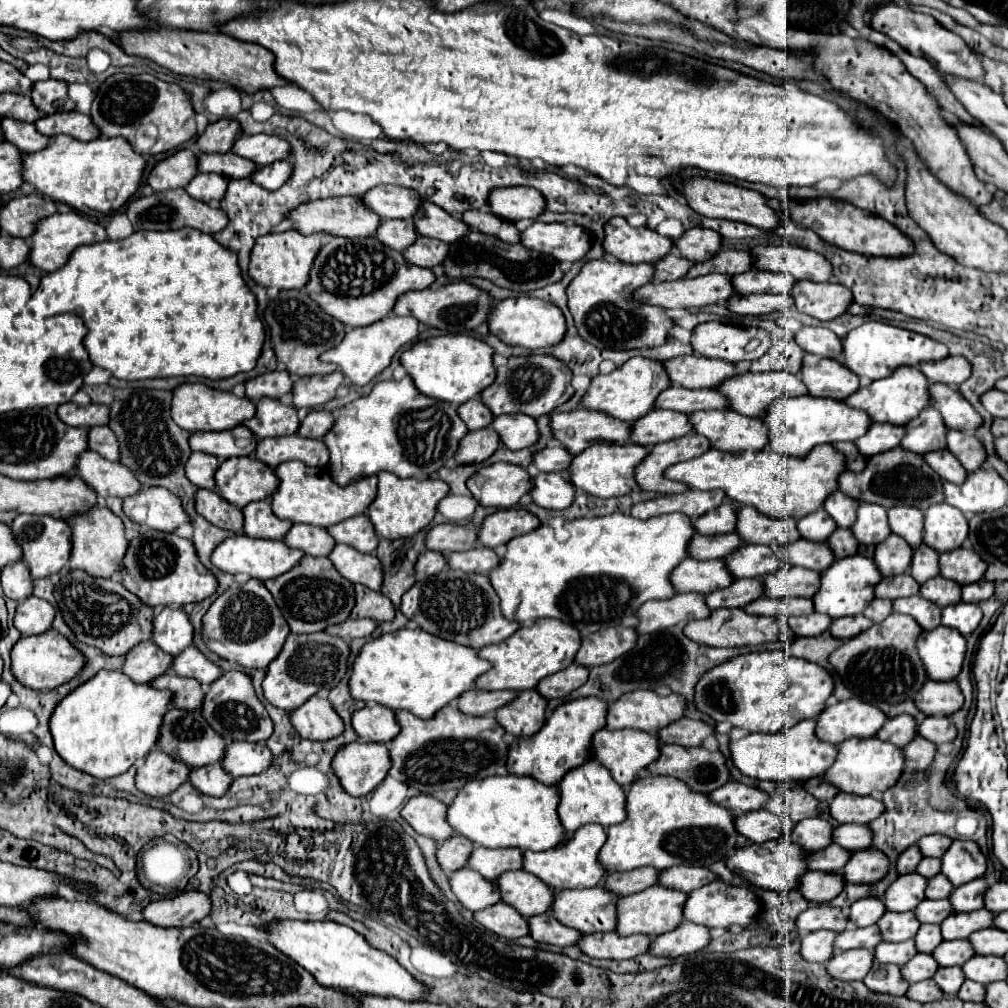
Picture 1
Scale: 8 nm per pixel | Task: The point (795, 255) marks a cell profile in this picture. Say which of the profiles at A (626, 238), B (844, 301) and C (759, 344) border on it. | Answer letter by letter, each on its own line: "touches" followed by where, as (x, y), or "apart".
A: apart
B: touches (814, 281)
C: apart

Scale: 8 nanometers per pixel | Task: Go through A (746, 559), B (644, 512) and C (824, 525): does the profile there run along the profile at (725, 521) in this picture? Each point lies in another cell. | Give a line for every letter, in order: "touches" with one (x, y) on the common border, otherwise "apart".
A: apart
B: touches (706, 512)
C: apart

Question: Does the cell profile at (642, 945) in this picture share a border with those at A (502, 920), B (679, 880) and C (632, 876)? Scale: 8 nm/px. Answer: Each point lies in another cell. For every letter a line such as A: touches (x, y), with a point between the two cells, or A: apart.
A: apart
B: apart
C: apart

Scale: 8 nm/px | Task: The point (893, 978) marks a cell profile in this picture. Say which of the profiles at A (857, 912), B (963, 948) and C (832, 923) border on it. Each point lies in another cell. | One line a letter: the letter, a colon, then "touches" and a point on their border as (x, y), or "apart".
A: apart
B: apart
C: apart

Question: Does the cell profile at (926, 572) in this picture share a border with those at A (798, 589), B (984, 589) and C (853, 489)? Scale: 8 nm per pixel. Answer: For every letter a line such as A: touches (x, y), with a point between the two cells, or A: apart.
A: apart
B: apart
C: apart

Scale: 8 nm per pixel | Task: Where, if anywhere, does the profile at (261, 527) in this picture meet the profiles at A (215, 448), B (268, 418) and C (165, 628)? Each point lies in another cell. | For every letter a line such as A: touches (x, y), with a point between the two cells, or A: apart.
A: apart
B: apart
C: apart

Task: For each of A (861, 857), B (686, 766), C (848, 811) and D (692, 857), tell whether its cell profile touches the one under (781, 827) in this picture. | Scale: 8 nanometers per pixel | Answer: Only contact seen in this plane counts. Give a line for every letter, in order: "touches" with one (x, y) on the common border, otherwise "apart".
A: apart
B: apart
C: apart
D: touches (735, 826)

